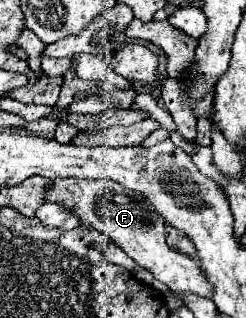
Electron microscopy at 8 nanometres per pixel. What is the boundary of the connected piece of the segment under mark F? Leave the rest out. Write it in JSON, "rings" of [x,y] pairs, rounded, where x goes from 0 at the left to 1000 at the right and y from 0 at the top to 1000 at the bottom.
{"rings":[[[224,563],[207,588],[183,594],[183,632],[232,638],[272,664],[297,664],[297,676],[321,682],[329,714],[394,720],[419,739],[435,739],[443,758],[459,752],[533,814],[549,814],[573,840],[614,852],[622,871],[663,884],[687,909],[720,921],[793,921],[841,940],[866,934],[866,903],[841,890],[801,821],[728,789],[711,814],[711,789],[671,764],[679,708],[654,689],[654,676],[622,657],[622,645],[589,632],[581,613],[516,601],[459,569]]]}

